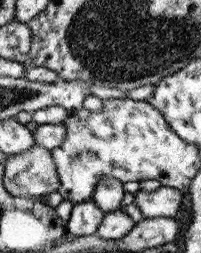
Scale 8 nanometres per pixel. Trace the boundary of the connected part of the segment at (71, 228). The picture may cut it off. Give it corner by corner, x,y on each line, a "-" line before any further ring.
91,199
72,204
68,220
64,224
65,232
70,235
87,236
96,233
104,211

